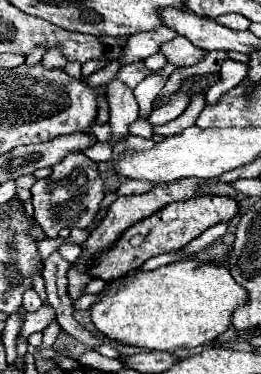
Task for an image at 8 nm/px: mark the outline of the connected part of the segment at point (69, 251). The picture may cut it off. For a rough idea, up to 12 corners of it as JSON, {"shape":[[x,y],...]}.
{"shape":[[68,242],[58,248],[64,260],[72,264],[82,254],[82,248]]}

